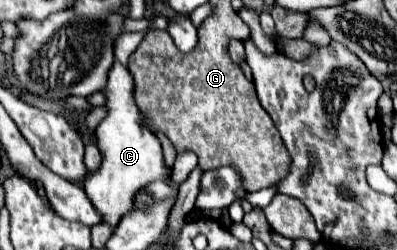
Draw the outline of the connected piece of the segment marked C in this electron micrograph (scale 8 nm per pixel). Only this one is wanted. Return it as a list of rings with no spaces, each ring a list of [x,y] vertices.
[[[115,61],[109,71],[105,95],[107,95],[105,105],[109,109],[109,115],[95,129],[97,145],[103,153],[103,163],[95,173],[87,177],[83,189],[91,199],[95,211],[101,215],[103,223],[115,229],[119,221],[127,213],[131,213],[133,195],[137,189],[153,181],[165,181],[167,185],[173,185],[173,167],[165,165],[159,137],[145,127],[141,127],[139,107],[133,101],[133,77],[119,61]]]

